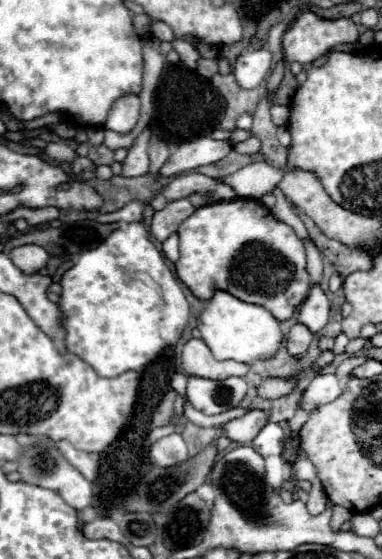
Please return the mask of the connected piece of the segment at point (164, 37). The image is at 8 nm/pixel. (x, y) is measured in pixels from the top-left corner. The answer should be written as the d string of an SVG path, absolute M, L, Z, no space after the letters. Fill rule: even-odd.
M152 23L152 33L160 41L172 41L174 39L174 33L166 23Z

